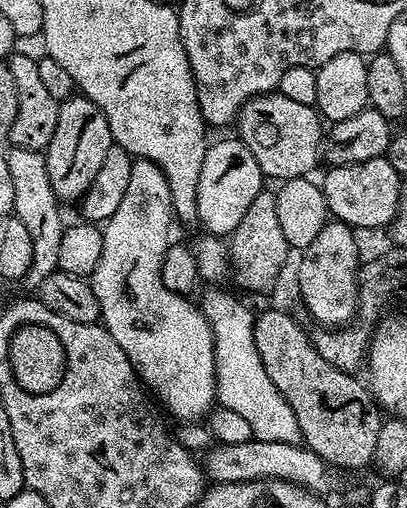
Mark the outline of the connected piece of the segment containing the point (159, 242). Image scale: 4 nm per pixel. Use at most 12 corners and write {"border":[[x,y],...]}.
{"border":[[129,165],[91,283],[174,421],[217,400],[212,326],[163,286],[173,199]]}

